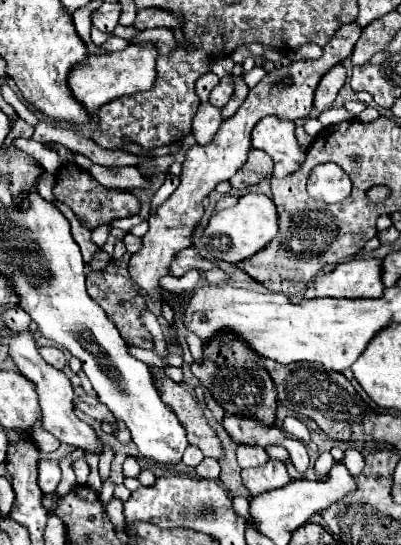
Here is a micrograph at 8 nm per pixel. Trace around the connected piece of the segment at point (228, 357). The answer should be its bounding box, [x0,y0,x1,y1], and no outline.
[192,337,276,425]

